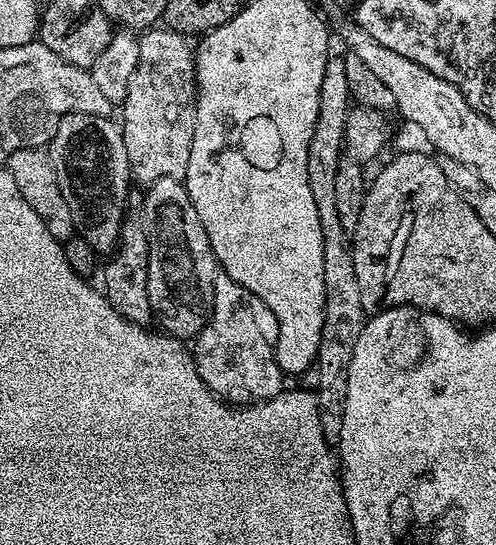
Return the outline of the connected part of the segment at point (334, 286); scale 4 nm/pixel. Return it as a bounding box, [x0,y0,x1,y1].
[307,58,367,446]

